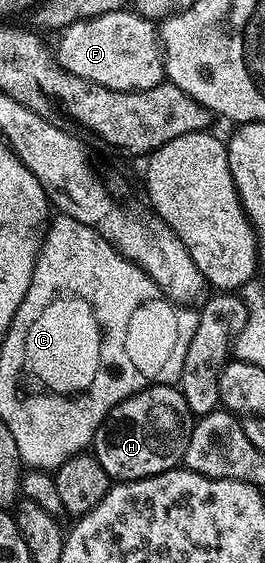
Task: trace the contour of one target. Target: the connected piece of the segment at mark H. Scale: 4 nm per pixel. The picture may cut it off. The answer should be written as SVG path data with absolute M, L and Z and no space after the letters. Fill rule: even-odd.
M175 385L147 386L134 396L122 400L122 404L118 404L108 413L106 420L92 437L90 450L96 455L98 464L106 468L109 479L117 483L136 482L139 478L149 478L167 470L177 469L184 461L186 444L190 440L191 431L190 413L182 391Z

